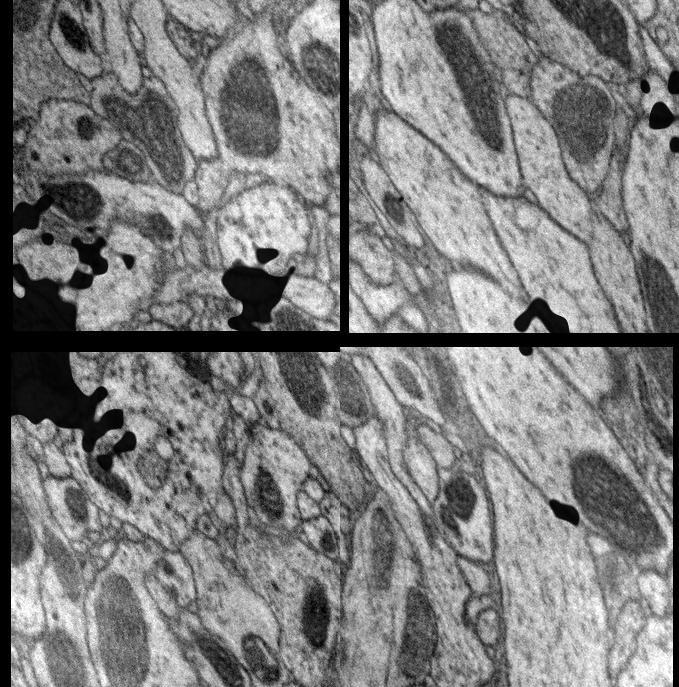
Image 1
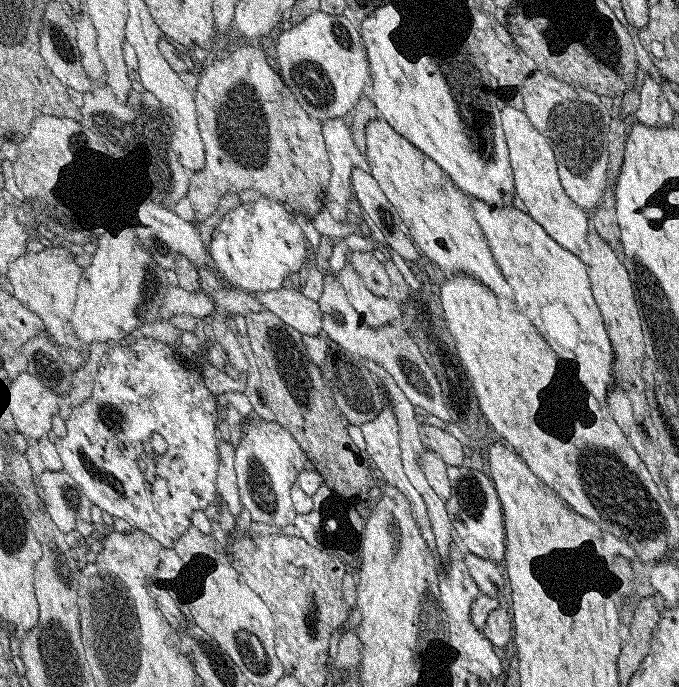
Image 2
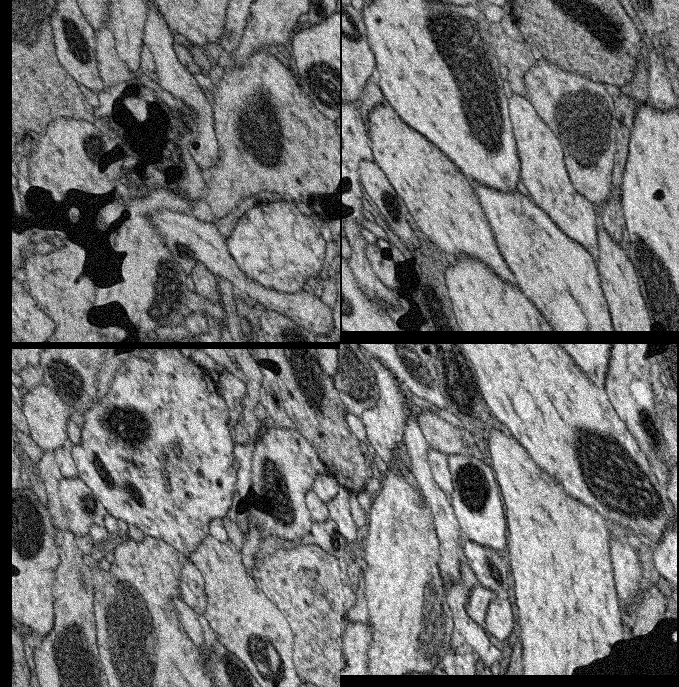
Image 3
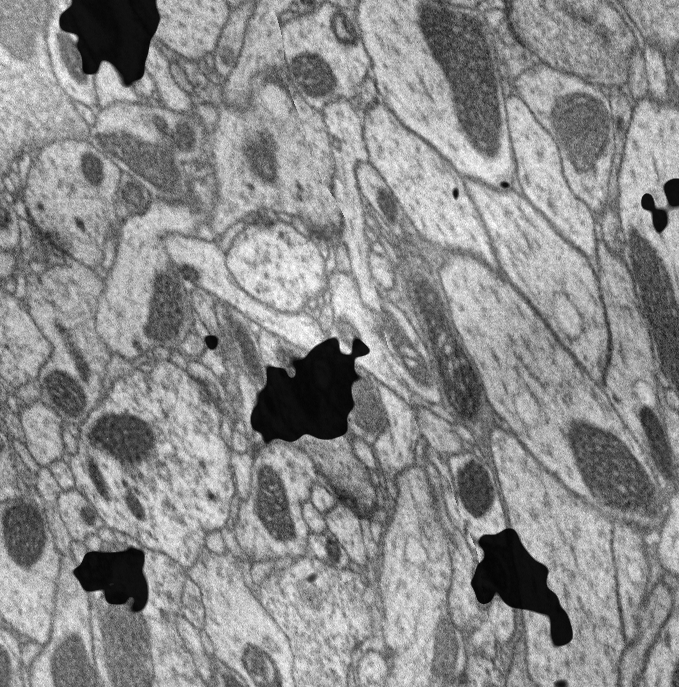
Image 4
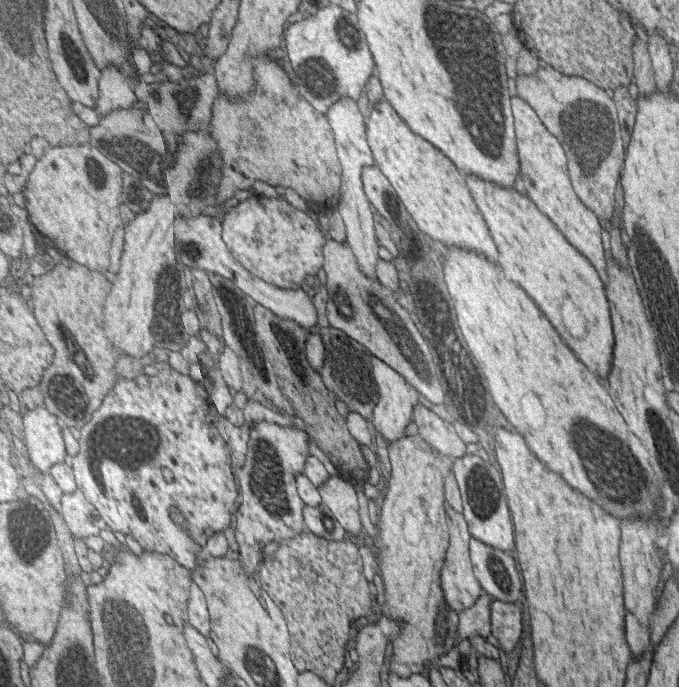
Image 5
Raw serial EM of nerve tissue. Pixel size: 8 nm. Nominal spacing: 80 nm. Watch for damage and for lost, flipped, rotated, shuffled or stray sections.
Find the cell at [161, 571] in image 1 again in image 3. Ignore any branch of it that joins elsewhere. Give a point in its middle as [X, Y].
[194, 591]

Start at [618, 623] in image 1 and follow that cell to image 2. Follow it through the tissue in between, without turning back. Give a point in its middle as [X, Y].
[644, 623]

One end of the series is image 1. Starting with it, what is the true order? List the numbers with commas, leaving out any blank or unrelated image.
1, 2, 3, 4, 5

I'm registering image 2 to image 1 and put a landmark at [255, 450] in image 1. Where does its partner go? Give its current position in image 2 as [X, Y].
[244, 442]

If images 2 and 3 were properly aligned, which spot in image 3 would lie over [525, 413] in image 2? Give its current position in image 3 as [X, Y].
[523, 401]

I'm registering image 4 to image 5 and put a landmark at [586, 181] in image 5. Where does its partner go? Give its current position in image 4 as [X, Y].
[585, 181]

